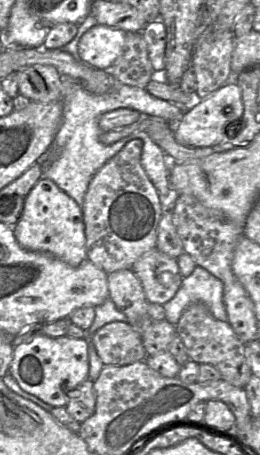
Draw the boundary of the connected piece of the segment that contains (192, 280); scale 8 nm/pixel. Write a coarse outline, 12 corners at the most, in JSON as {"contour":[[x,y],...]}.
{"contour":[[198,265],[163,304],[176,325],[185,309],[205,305],[228,321],[223,282]]}

